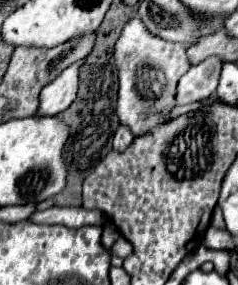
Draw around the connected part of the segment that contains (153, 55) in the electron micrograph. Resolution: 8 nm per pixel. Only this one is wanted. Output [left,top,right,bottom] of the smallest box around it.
[113,19,191,137]

